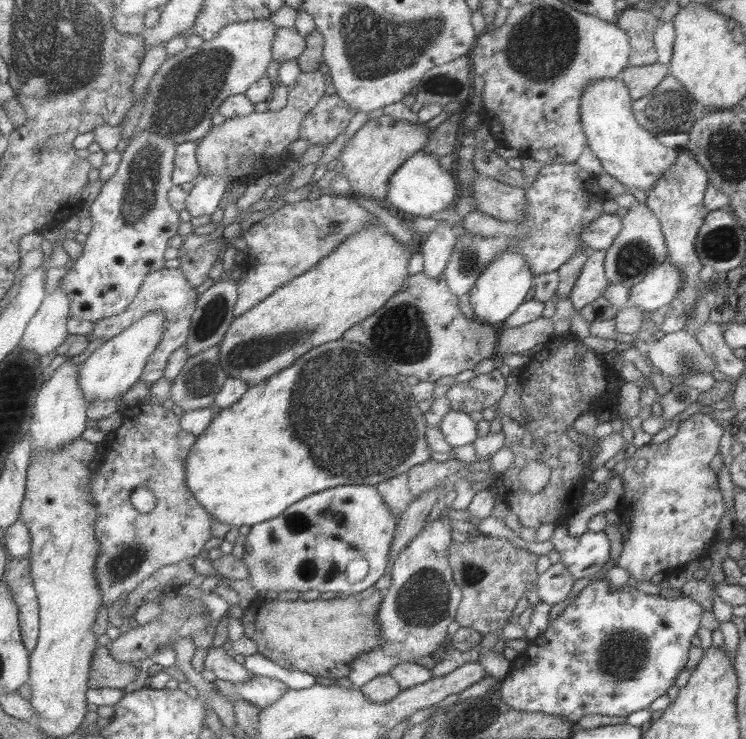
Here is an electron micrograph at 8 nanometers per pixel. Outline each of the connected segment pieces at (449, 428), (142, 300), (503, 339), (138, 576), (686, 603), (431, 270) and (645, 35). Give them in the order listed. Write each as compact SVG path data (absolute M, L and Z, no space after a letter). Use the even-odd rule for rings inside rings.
M451 409L441 423L443 434L452 447L465 446L477 438L477 424L469 417L469 413Z
M165 266L161 270L155 270L155 272L147 274L147 278L143 280L143 284L139 288L139 294L135 296L135 300L127 306L127 310L123 314L112 318L103 318L97 324L94 323L90 337L103 338L106 343L111 338L115 338L117 334L123 333L131 325L135 325L138 321L147 317L150 313L162 313L167 322L165 338L161 341L161 345L157 346L157 352L149 357L149 364L140 378L140 382L145 383L147 386L153 386L159 378L165 376L172 354L179 350L181 346L187 344L192 328L192 317L196 313L199 297L200 295L197 293L195 286L189 282L184 270Z
M536 318L518 327L501 326L497 355L527 353L535 344L545 344L556 336L554 319Z
M147 397L140 406L124 410L125 422L116 429L112 450L93 475L93 500L100 517L96 523L96 538L100 543L100 557L96 565L96 580L105 600L103 608L111 607L131 595L145 580L152 578L167 566L205 554L203 546L211 540L214 517L199 503L188 486L188 460L197 442L197 435L181 426L181 416L163 407L153 397ZM137 488L149 488L157 496L157 506L152 512L142 514L132 504L130 494Z
M604 579L591 581L583 590L581 590L571 603L569 603L562 612L547 624L545 631L535 638L529 639L526 650L521 651L511 661L511 668L508 675L502 678L495 690L501 701L508 703L513 709L527 712L542 712L558 717L565 717L575 723L582 716L588 714L617 715L626 717L629 713L647 708L655 698L666 694L667 688L673 686L675 676L681 672L686 665L688 650L691 646L691 638L695 636L699 628L699 619L704 609L699 602L694 601L687 596L675 599L662 598L661 596L651 596L643 594L635 588L623 585L621 588L612 586Z
M443 220L437 230L433 230L422 243L421 252L424 258L423 272L429 278L437 278L449 266L453 251L457 248L459 233L452 221Z
M629 9L620 11L614 24L628 37L630 66L644 66L656 63L653 34L659 20L649 10Z

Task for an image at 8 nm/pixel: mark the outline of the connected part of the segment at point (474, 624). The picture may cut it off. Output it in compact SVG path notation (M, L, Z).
M481 535L468 544L453 541L449 559L456 584L462 591L456 620L462 627L473 628L482 635L503 628L516 602L526 595L530 583L538 578L535 570L537 554L515 548L505 538Z

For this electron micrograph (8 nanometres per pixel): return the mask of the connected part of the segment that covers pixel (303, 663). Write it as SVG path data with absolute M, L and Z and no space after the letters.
M369 588L358 594L347 594L340 598L327 600L320 598L308 601L300 599L295 601L268 600L258 608L256 613L253 611L253 606L249 607L249 610L248 608L245 610L245 617L242 619L245 628L244 636L257 642L260 654L271 658L289 670L302 670L325 678L345 678L345 676L349 676L351 666L358 657L375 651L386 644L383 635L381 635L381 627L377 623L377 614L380 613L386 594L387 591Z

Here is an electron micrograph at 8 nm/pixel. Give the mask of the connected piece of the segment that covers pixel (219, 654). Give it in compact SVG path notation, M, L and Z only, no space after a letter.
M211 647L206 656L205 668L211 670L217 678L229 682L251 680L255 674L245 668L241 658L225 652L223 648Z

